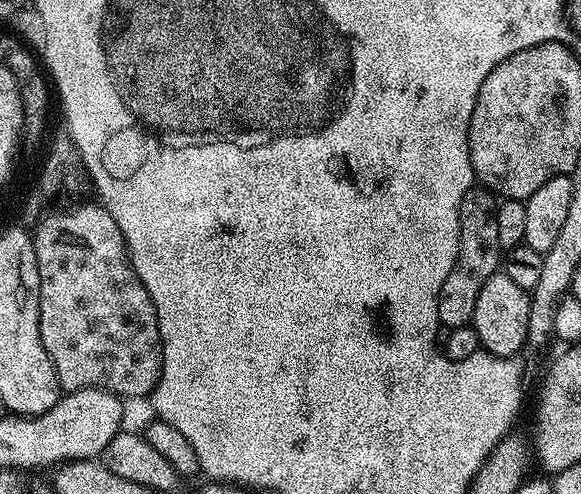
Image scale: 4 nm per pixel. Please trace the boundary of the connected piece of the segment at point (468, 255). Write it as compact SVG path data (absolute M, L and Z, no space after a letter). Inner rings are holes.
M475 185L468 193L464 193L464 201L460 201L460 249L458 260L452 264L448 277L442 280L442 288L436 297L436 319L443 328L465 327L474 318L476 309L476 297L480 297L480 289L484 289L484 281L492 277L500 267L504 259L504 248L500 245L500 233L496 233L496 213L499 200L495 192Z

